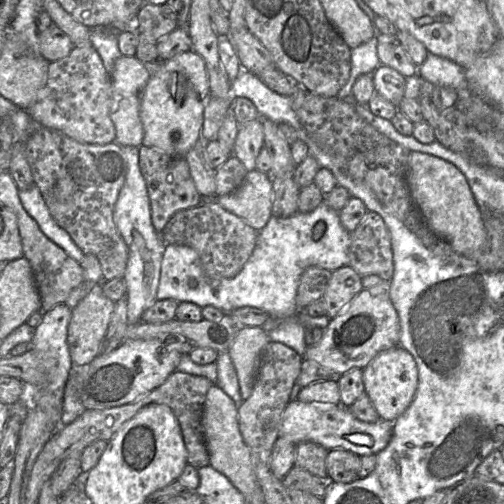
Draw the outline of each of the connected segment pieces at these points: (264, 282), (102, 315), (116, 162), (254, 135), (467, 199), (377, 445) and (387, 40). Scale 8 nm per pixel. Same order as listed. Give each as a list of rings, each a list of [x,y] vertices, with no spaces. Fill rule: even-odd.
[[[319,204],[312,212],[296,212],[290,217],[271,216],[257,234],[254,250],[242,270],[233,278],[211,280],[204,274],[198,253],[188,246],[167,245],[163,254],[156,300],[172,299],[192,302],[203,308],[208,305],[225,313],[240,307],[255,307],[278,319],[278,326],[268,332],[271,341],[282,343],[304,358],[307,345],[305,327],[298,320],[296,295],[300,277],[310,266],[331,272],[348,266],[350,233],[340,222],[339,212]]]
[[[102,282],[94,283],[90,292],[72,308],[67,342],[73,365],[88,365],[102,352],[113,310],[114,302],[104,295]]]
[[[42,125],[34,128],[25,142],[25,156],[34,184],[39,188],[51,216],[84,254],[93,254],[98,258],[104,280],[123,277],[128,260],[128,246],[113,221],[114,205],[127,173],[122,146],[115,141],[105,145],[81,143]]]
[[[261,118],[238,126],[233,155],[243,164],[247,172],[256,169],[256,158],[263,147],[264,131]]]
[[[411,151],[406,180],[412,200],[429,228],[445,239],[456,253],[470,257],[486,249],[486,229],[481,211],[466,177],[454,164],[436,156]]]
[[[291,400],[282,415],[280,437],[287,438],[294,444],[314,442],[327,450],[342,448],[357,455],[376,454],[390,441],[394,422],[379,419],[368,423],[355,418],[346,407],[341,404],[305,403]]]
[[[380,34],[377,55],[382,65],[395,69],[405,78],[418,73],[418,67],[413,64],[396,36]]]

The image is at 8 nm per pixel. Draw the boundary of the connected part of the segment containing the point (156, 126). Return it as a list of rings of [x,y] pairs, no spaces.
[[[190,50],[164,61],[162,67],[150,76],[141,95],[142,145],[184,157],[201,142],[204,108],[210,96],[205,62],[199,54]]]

